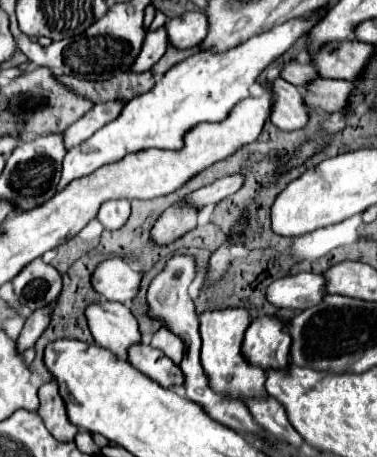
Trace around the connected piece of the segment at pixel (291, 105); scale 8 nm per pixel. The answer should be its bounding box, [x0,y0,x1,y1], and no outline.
[269,77,309,131]

